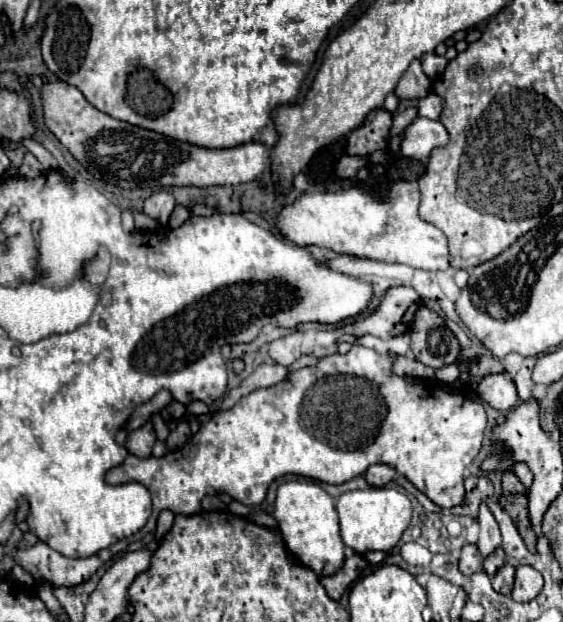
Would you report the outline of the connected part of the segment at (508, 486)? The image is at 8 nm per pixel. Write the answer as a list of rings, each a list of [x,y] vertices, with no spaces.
[[[505,472],[503,474],[503,492],[509,492],[509,494],[525,494],[527,496],[527,488],[519,482],[519,478],[513,472]]]

